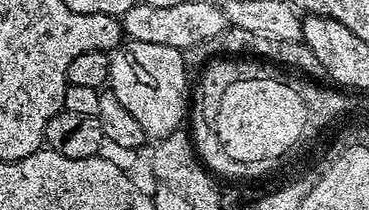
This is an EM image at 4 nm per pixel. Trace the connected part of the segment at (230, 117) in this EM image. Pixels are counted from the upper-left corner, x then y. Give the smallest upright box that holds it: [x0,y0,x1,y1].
[218,79,306,164]

